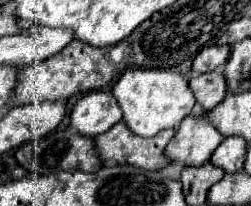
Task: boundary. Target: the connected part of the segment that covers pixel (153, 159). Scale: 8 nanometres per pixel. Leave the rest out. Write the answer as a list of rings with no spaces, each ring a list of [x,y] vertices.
[[[119,122],[105,134],[95,138],[97,152],[105,164],[133,164],[145,170],[159,170],[171,164],[165,156],[167,142],[175,136],[175,130],[161,130],[157,136],[141,138],[129,132],[129,128]]]

